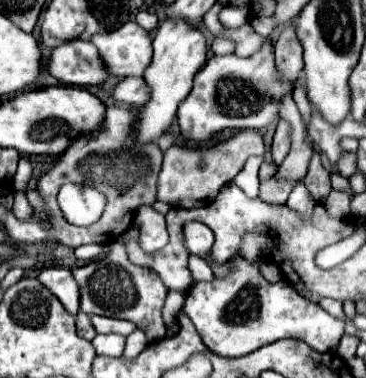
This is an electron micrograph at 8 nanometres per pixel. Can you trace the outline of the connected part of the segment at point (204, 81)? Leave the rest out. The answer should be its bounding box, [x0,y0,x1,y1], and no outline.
[178,39,288,143]

